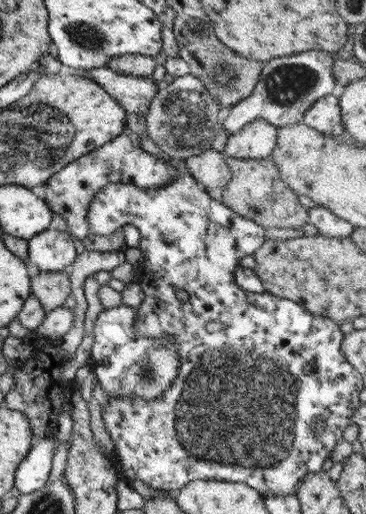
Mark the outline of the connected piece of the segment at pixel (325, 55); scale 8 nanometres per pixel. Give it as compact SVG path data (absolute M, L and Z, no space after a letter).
M309 50L262 62L261 74L251 94L222 115L223 131L229 136L254 120L265 120L277 129L300 122L303 112L311 104L323 96L339 92L331 73L333 61L332 53Z

